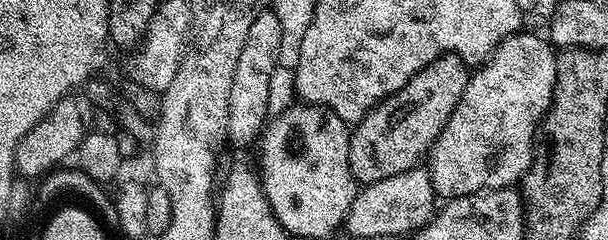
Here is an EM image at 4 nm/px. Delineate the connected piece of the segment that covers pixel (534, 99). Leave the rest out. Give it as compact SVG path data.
M522 30L501 41L495 51L489 55L488 60L470 75L467 86L463 90L463 98L459 98L459 102L455 106L447 126L443 126L439 138L433 143L433 147L430 148L427 157L427 171L433 183L433 191L438 197L466 196L472 192L486 192L488 188L507 188L516 185L520 181L521 177L525 175L525 172L531 166L535 151L535 137L538 135L539 125L545 113L549 111L549 104L553 101L553 87L557 81L557 58L558 53L555 51L554 45L550 44L544 35L532 36L528 30Z

